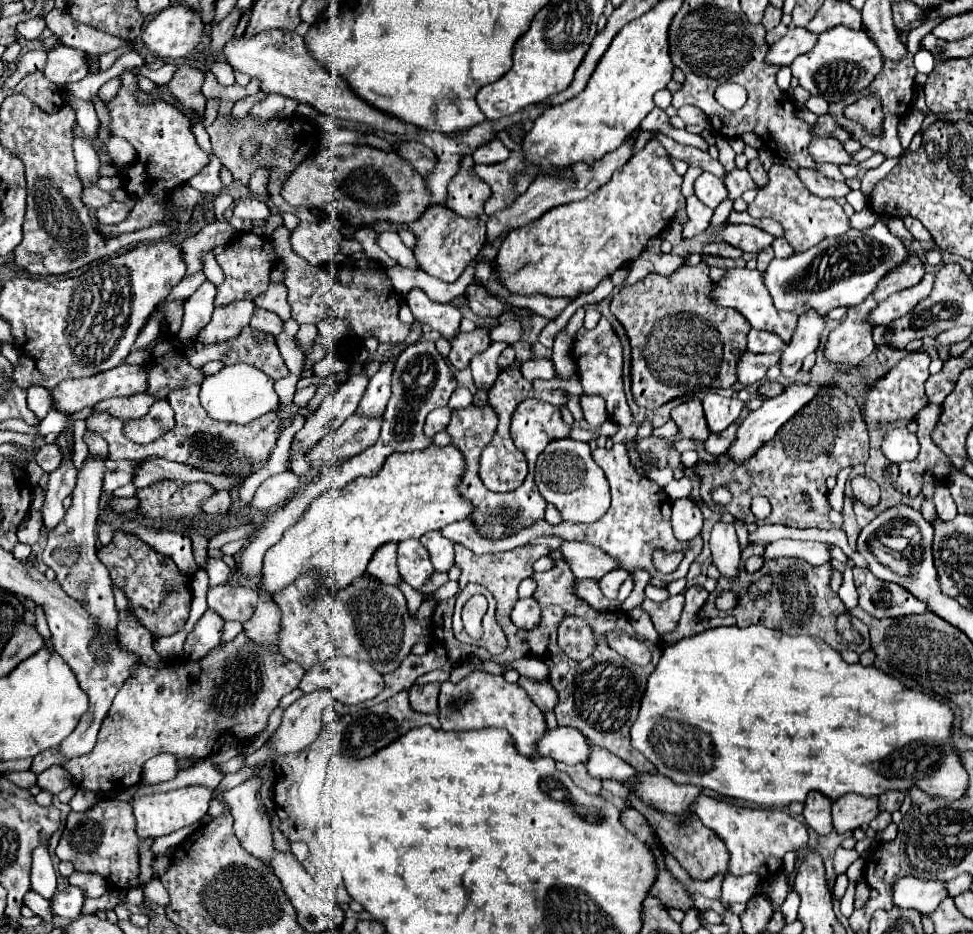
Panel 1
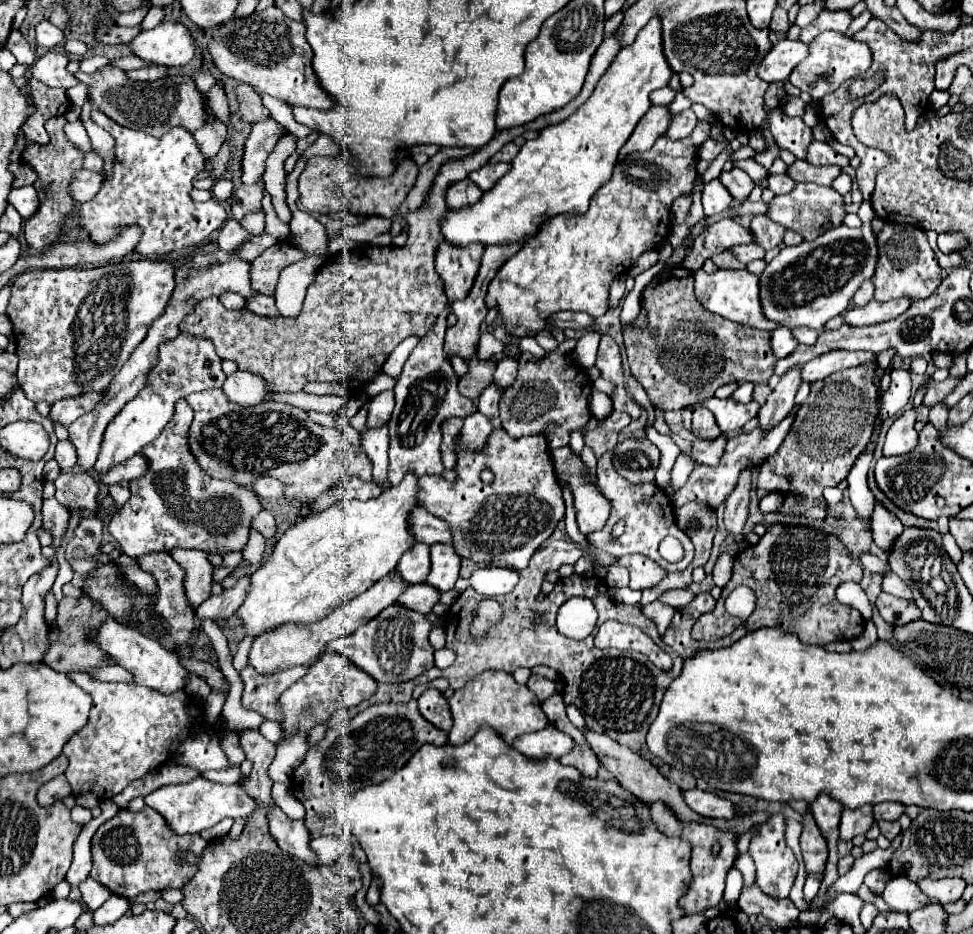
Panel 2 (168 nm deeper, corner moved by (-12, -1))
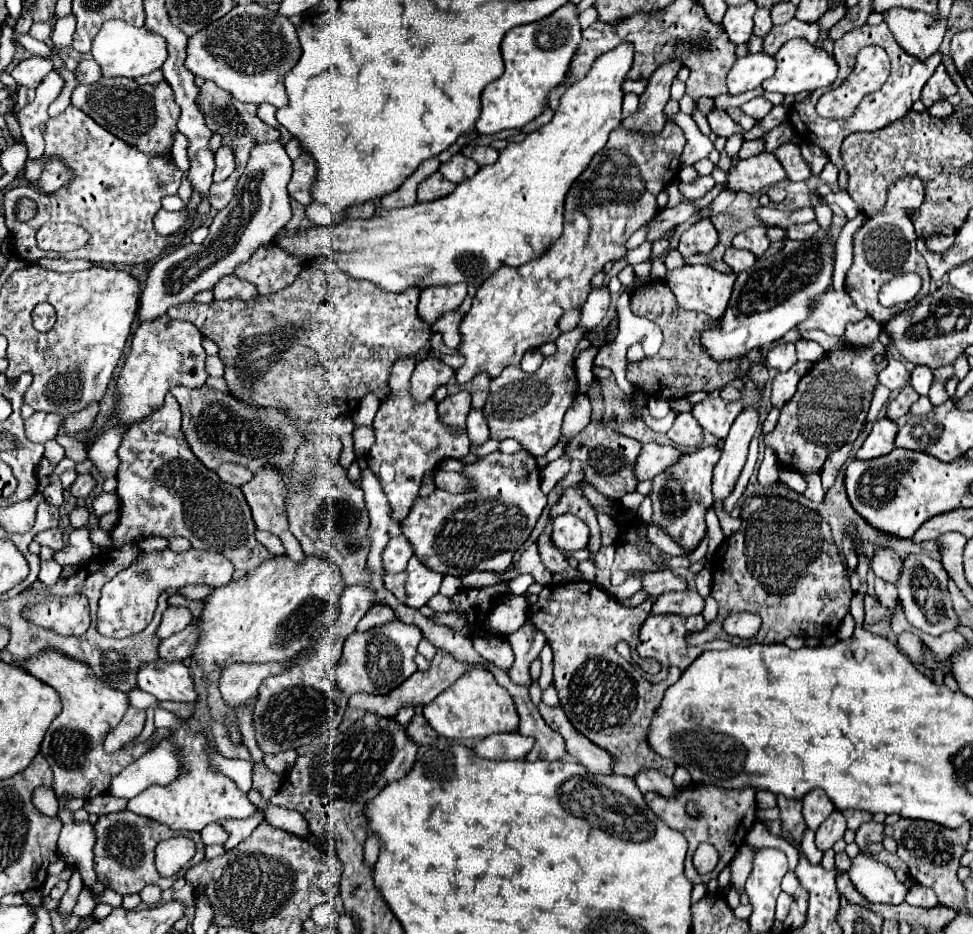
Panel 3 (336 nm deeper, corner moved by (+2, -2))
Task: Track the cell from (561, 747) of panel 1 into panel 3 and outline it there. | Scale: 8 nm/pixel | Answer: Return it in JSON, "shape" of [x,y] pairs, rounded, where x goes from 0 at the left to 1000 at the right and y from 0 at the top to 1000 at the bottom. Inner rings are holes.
{"shape":[[[514,784],[497,792],[491,792],[485,799],[485,805],[487,809],[502,814],[534,814],[543,807],[547,797],[547,790],[534,788],[532,784]]]}

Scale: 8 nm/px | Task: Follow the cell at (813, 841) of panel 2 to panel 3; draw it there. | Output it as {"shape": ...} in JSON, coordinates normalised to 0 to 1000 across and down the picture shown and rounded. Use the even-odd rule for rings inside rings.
{"shape":[[[800,852],[800,865],[804,876],[804,889],[812,893],[816,899],[822,899],[824,891],[828,889],[828,882],[824,876],[824,859],[810,857],[808,852]]]}

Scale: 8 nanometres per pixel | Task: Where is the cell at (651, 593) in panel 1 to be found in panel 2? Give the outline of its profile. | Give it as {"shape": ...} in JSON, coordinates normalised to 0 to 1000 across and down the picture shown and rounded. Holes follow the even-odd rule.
{"shape":[[[691,631],[691,633],[684,633],[684,637],[678,637],[676,641],[682,648],[697,652],[697,650],[703,650],[705,646],[709,646],[713,641],[713,635],[709,631]]]}

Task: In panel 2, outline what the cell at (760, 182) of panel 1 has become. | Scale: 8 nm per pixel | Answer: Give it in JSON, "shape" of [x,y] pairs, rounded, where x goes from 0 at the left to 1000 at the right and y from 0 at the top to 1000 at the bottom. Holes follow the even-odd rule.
{"shape":[[[804,185],[804,187],[791,187],[791,190],[789,190],[789,202],[791,202],[795,209],[806,209],[806,207],[810,207],[814,200],[816,200],[816,194],[814,194],[812,190],[808,190],[806,185]]]}

